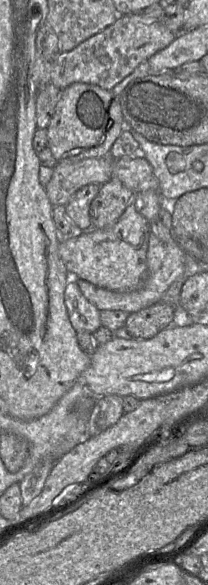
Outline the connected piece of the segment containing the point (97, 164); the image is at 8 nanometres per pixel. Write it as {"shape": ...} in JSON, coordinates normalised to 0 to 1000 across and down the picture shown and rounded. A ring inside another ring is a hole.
{"shape":[[[529,265],[413,270],[370,277],[279,277],[216,318],[255,352],[313,352],[346,335],[423,315],[490,316],[538,304],[548,272]]]}

